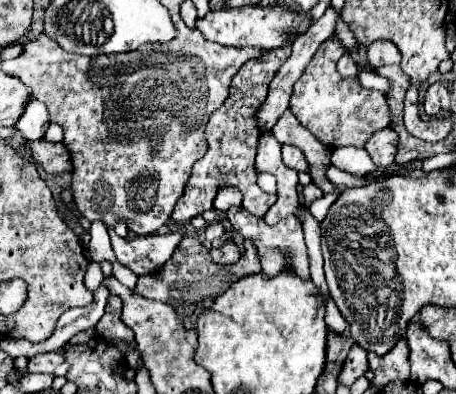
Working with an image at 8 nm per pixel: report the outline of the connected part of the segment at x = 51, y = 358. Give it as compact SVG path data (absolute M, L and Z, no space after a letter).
M54 350L54 352L50 352L50 354L36 354L34 358L28 360L28 372L54 374L56 366L60 366L62 362L64 362L62 350Z

